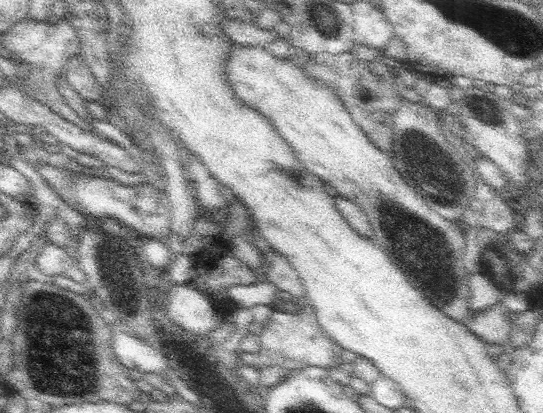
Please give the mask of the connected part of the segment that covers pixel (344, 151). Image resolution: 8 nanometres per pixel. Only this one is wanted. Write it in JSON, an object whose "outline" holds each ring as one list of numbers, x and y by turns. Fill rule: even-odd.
{"outline":[[233,42,229,44,225,76,239,100,261,112,281,140,293,148,299,162,319,176,333,192,335,206,351,228,385,248,385,252,401,264,409,282,441,308,445,316,469,326,475,312,469,308,471,288,469,274,463,266,463,228,427,208,419,194,405,184,393,158,381,152,381,148,377,148,351,120,349,110,335,90,323,80,307,76,305,70,295,64,295,56,289,60,277,60,265,48,241,48]]}

